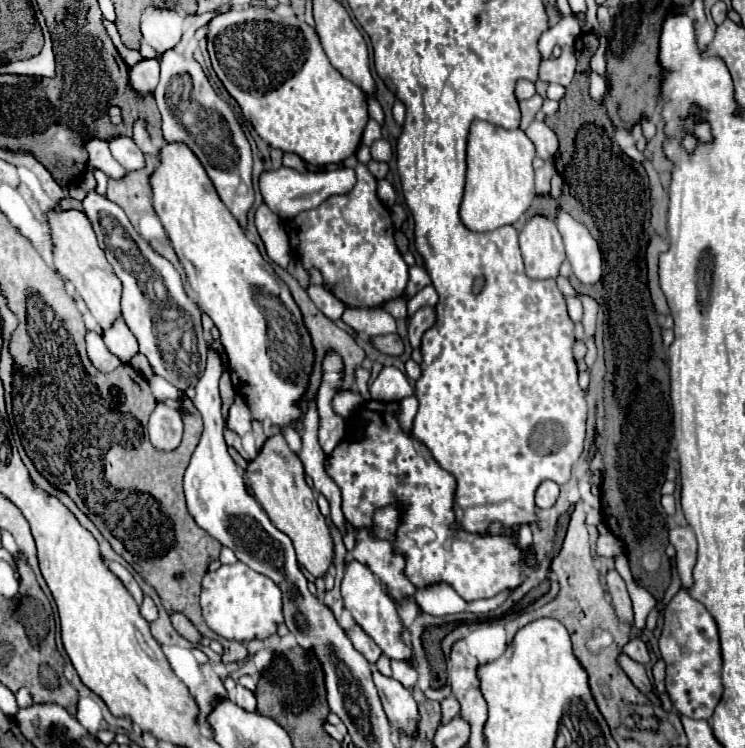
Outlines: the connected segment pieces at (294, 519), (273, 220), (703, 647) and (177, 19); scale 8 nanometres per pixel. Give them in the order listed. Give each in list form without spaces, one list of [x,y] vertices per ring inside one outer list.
[[[280,434],[270,436],[264,446],[258,450],[258,456],[248,462],[244,470],[244,478],[260,502],[260,506],[266,510],[270,520],[278,530],[290,536],[298,562],[316,578],[324,576],[328,566],[332,564],[334,550],[332,550],[332,538],[326,526],[324,516],[318,510],[318,504],[314,500],[314,494],[310,486],[304,480],[304,468],[300,458],[288,448],[286,440]]]
[[[260,204],[254,214],[254,224],[266,246],[266,254],[270,256],[270,260],[276,262],[278,266],[286,268],[292,254],[290,254],[288,236],[284,232],[282,220],[266,204]]]
[[[680,590],[664,610],[664,628],[658,648],[662,660],[666,662],[666,692],[674,708],[688,718],[712,718],[712,712],[722,696],[718,630],[704,604],[694,600],[686,590]]]
[[[154,8],[140,24],[144,42],[148,42],[158,54],[164,54],[180,42],[184,18],[186,12],[182,8]]]

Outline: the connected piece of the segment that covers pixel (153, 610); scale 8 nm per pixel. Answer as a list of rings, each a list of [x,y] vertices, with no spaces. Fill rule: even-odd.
[[[144,596],[144,602],[142,602],[142,606],[140,606],[140,614],[144,616],[146,622],[154,622],[154,620],[156,620],[158,608],[156,608],[156,604],[154,604],[154,600],[152,600],[150,596]]]

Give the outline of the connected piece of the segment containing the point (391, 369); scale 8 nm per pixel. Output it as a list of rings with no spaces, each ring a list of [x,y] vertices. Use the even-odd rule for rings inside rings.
[[[384,366],[370,386],[370,396],[380,402],[396,402],[412,394],[414,388],[410,386],[406,374],[402,374],[396,366]]]

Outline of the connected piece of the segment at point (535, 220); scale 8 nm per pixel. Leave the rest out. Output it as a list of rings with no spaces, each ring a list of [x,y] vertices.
[[[536,214],[520,232],[520,250],[530,278],[556,278],[564,254],[564,244],[554,220]]]

